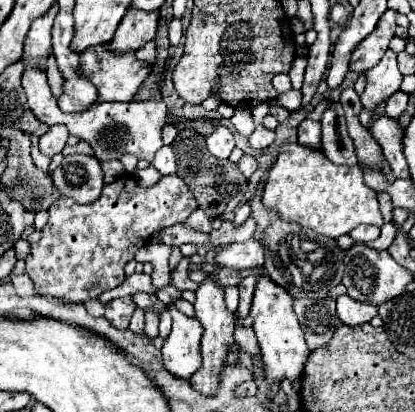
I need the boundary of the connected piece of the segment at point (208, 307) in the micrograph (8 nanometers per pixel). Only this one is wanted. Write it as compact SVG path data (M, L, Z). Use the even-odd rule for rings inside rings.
M206 279L198 285L196 289L196 301L194 301L194 309L196 309L196 319L204 325L204 335L200 341L200 355L202 355L202 367L192 375L192 385L204 393L204 395L212 395L216 391L218 385L218 373L224 367L224 359L226 359L226 345L232 343L232 333L234 333L234 319L236 315L228 311L226 303L224 303L224 287L218 285L214 279Z

